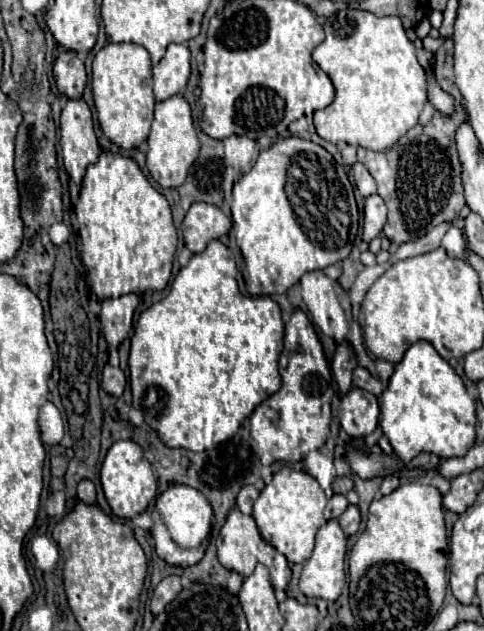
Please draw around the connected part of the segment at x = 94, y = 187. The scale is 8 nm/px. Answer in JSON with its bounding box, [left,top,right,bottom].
[73,153,177,301]

